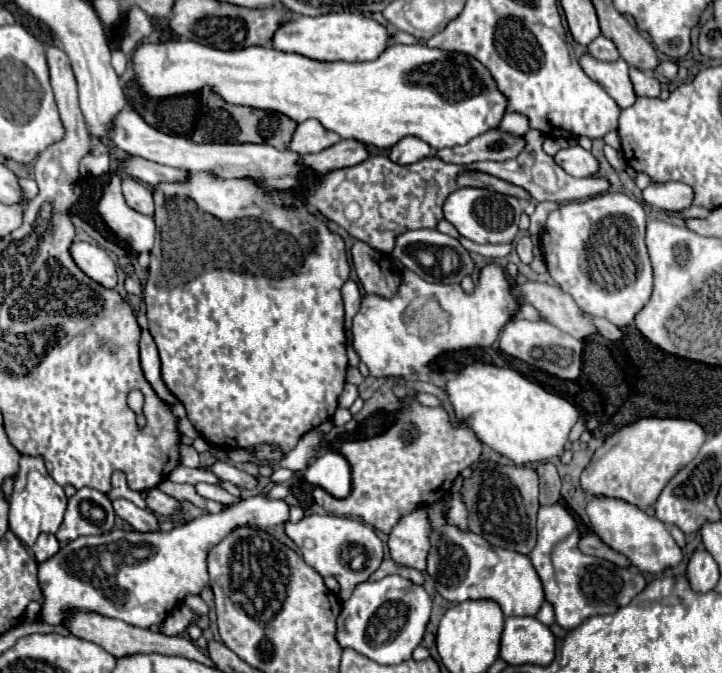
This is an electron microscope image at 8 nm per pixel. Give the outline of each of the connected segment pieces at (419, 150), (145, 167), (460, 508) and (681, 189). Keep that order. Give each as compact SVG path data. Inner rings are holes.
M404 137L402 141L398 141L392 149L390 149L390 159L394 163L400 165L408 165L408 163L416 163L424 157L432 155L432 149L428 143L424 143L418 137Z
M132 157L130 161L122 163L122 169L134 177L140 179L148 185L158 185L158 183L182 183L188 179L188 171L182 169L174 169L174 167L166 167L148 159L140 159L140 157Z
M452 493L452 499L450 499L450 503L446 507L448 507L448 523L458 525L460 529L468 529L468 521L466 521L468 511L466 511L466 507L462 503L460 493Z
M650 183L644 189L644 201L662 211L682 211L692 205L694 189L686 183Z

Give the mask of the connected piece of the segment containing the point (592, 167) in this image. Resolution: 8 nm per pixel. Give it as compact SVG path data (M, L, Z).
M580 145L560 149L552 159L572 177L590 177L598 173L598 161Z

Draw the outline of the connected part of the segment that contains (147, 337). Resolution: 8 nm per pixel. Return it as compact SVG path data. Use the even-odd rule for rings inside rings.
M142 331L142 339L140 339L140 365L142 365L142 373L144 373L146 381L154 387L156 395L162 401L176 403L176 397L166 389L166 385L162 381L158 349L156 349L156 343L154 343L154 339L152 339L152 335L148 331Z

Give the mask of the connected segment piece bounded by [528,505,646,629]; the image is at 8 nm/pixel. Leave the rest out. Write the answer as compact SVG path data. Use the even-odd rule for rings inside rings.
M562 505L540 507L538 539L536 547L530 551L528 557L542 581L546 601L554 607L556 623L562 629L574 629L578 627L578 623L592 615L614 613L620 607L628 605L634 599L634 595L638 595L646 587L642 573L636 573L636 569L620 569L614 563L600 557L584 555L578 549L578 541L580 541L578 525Z

